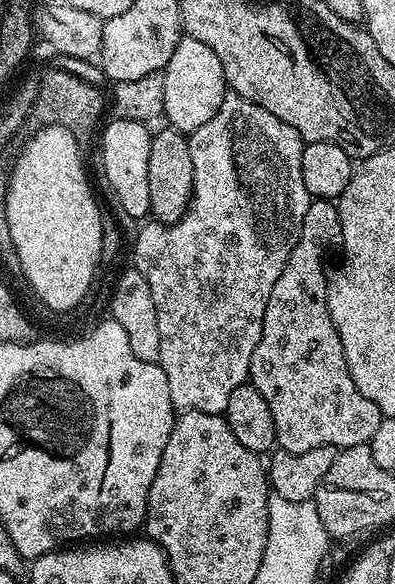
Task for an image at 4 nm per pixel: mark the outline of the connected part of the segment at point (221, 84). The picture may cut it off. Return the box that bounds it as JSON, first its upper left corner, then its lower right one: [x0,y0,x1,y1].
[162,35,228,132]

